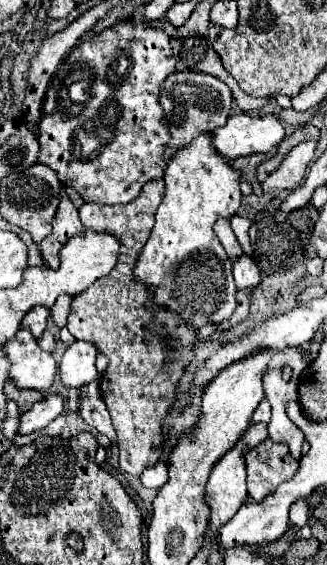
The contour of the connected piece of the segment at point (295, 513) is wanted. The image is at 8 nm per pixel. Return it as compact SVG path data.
M297 500L293 506L291 506L291 514L289 514L291 522L295 526L305 526L307 524L307 504L305 500Z

